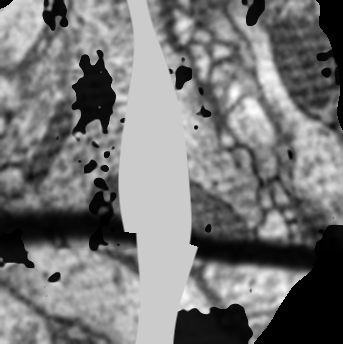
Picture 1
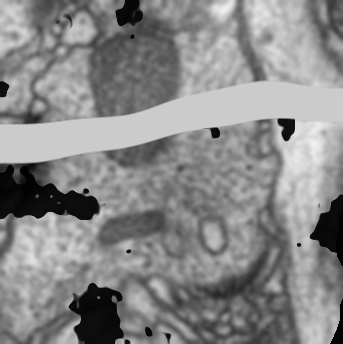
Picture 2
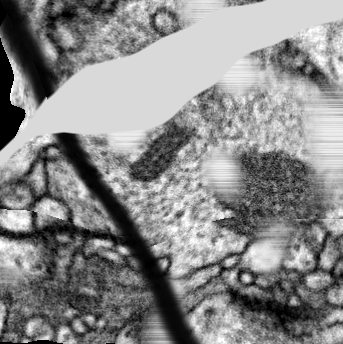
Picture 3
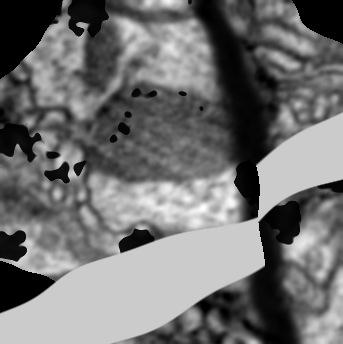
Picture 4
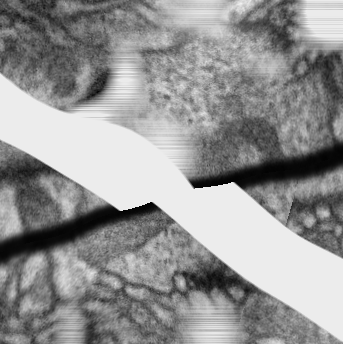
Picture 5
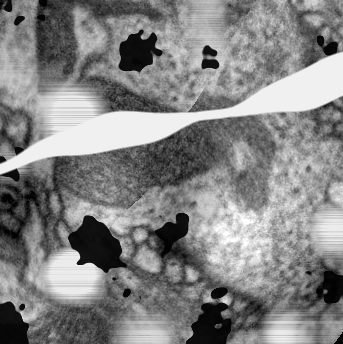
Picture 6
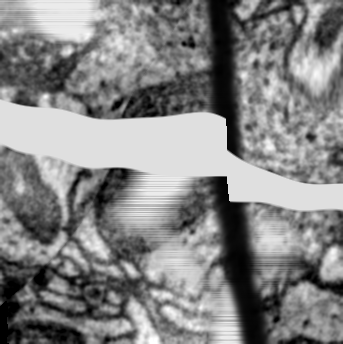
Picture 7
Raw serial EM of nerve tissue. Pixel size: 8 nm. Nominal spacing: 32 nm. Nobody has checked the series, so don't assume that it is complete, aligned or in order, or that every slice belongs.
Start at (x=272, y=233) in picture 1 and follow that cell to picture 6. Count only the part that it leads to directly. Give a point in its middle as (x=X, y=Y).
(x=41, y=37)

